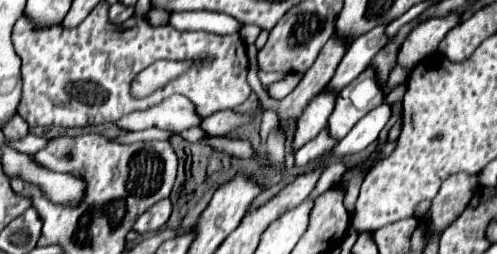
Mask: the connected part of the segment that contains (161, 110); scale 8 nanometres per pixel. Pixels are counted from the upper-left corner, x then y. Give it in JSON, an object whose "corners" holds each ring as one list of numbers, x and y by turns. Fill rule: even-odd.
{"corners":[[173,95,145,111,127,113,121,121,115,121,115,125,123,131,143,131,149,127,157,127,177,133,189,127,197,127,199,123,201,117,197,117,193,103,181,95]]}

